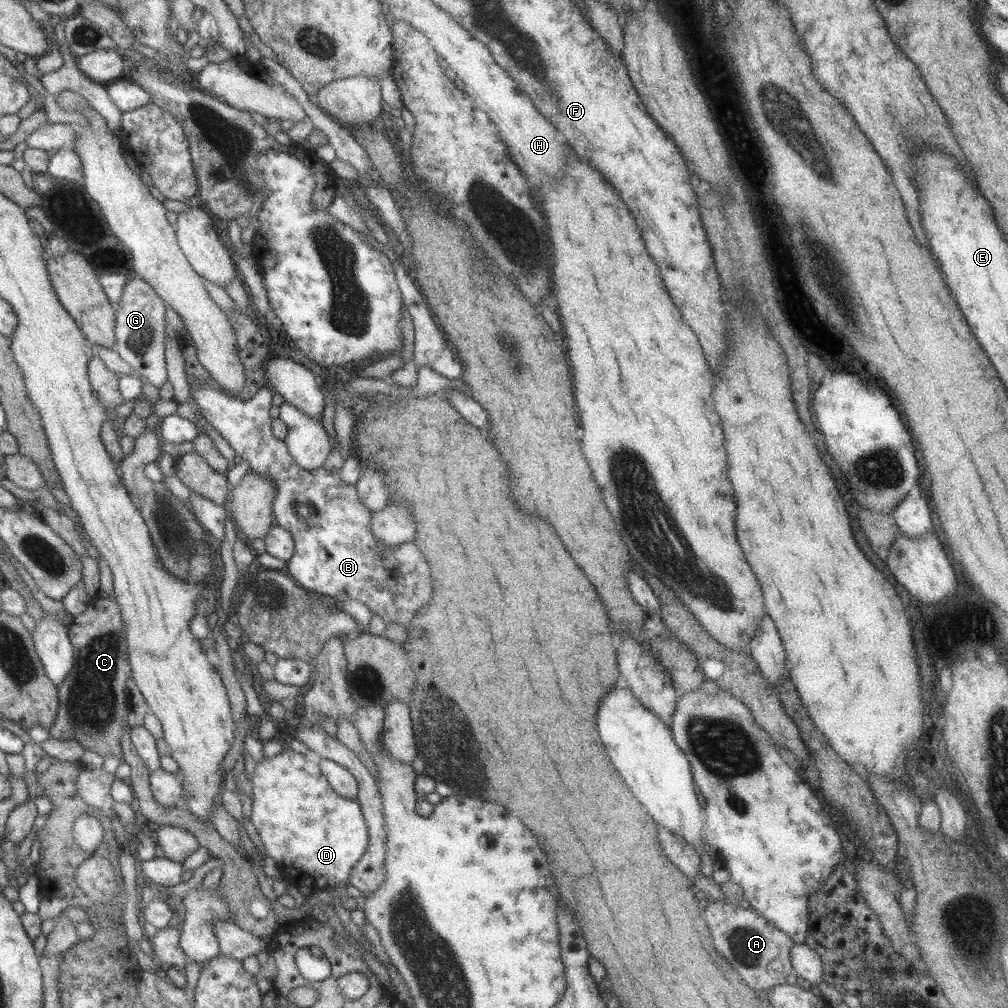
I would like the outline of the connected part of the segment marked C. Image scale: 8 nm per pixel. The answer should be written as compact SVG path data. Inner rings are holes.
M100 595L91 600L86 611L76 616L67 627L74 645L74 662L69 675L58 686L59 711L49 728L50 736L62 742L78 740L84 749L104 758L114 755L124 763L121 738L129 726L127 688L133 670L129 661L125 622L116 597Z

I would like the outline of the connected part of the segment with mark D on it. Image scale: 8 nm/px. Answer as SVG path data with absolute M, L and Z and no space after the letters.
M286 747L281 754L260 760L254 771L253 813L251 821L257 828L267 853L297 886L308 886L313 891L345 886L356 861L368 846L368 825L359 800L340 796L321 773L318 759L304 756Z

